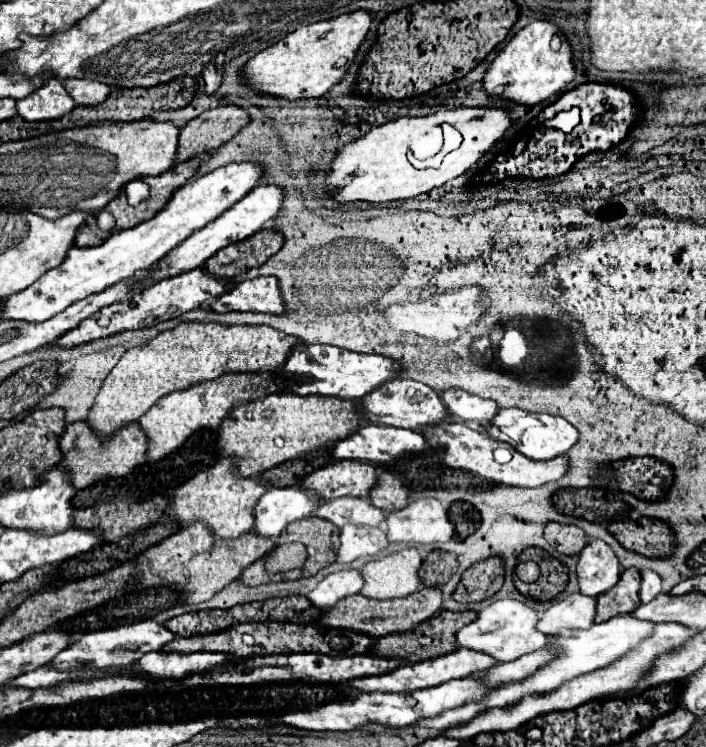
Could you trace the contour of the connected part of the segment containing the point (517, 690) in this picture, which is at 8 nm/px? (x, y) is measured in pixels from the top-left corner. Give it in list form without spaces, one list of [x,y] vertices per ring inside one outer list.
[[[626,613],[626,615],[616,615],[604,623],[594,623],[590,629],[560,631],[554,637],[558,639],[558,643],[562,643],[562,651],[566,651],[566,655],[562,655],[562,659],[556,659],[556,663],[550,663],[550,667],[544,667],[542,671],[538,671],[538,675],[532,675],[530,679],[526,679],[526,683],[510,683],[510,687],[502,687],[502,691],[494,691],[494,695],[490,695],[490,699],[486,699],[486,703],[472,703],[470,707],[460,707],[458,711],[446,711],[444,715],[438,715],[438,719],[424,719],[420,725],[424,725],[424,727],[428,725],[428,727],[434,727],[440,731],[450,729],[454,725],[472,721],[482,711],[488,711],[494,707],[508,707],[512,703],[518,703],[526,695],[554,691],[568,679],[574,679],[574,677],[592,673],[596,669],[604,669],[610,663],[616,663],[618,659],[622,659],[622,655],[626,655],[636,645],[640,645],[644,639],[648,639],[654,629],[656,629],[656,623],[638,619],[636,615]]]

